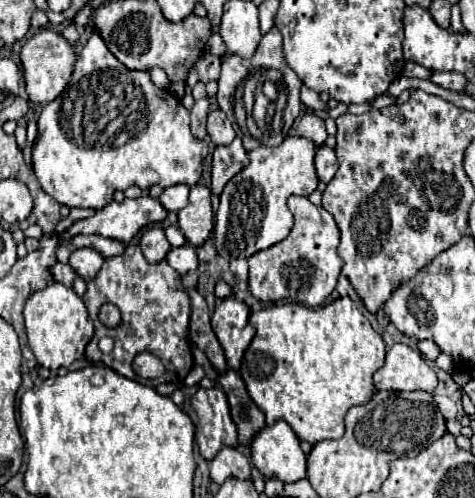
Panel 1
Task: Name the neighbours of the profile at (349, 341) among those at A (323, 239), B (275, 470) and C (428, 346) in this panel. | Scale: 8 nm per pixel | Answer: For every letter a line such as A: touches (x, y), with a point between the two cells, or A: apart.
A: touches (296, 302)
B: touches (289, 426)
C: apart

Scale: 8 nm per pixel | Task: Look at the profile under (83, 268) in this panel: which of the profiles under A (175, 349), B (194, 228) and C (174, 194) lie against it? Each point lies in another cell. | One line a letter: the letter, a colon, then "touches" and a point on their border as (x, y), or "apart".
A: touches (97, 272)
B: apart
C: apart

